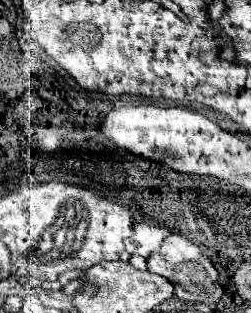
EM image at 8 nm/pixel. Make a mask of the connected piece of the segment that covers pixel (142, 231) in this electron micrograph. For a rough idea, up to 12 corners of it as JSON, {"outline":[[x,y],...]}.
{"outline":[[141,221],[125,241],[131,255],[149,257],[169,235],[167,229]]}

